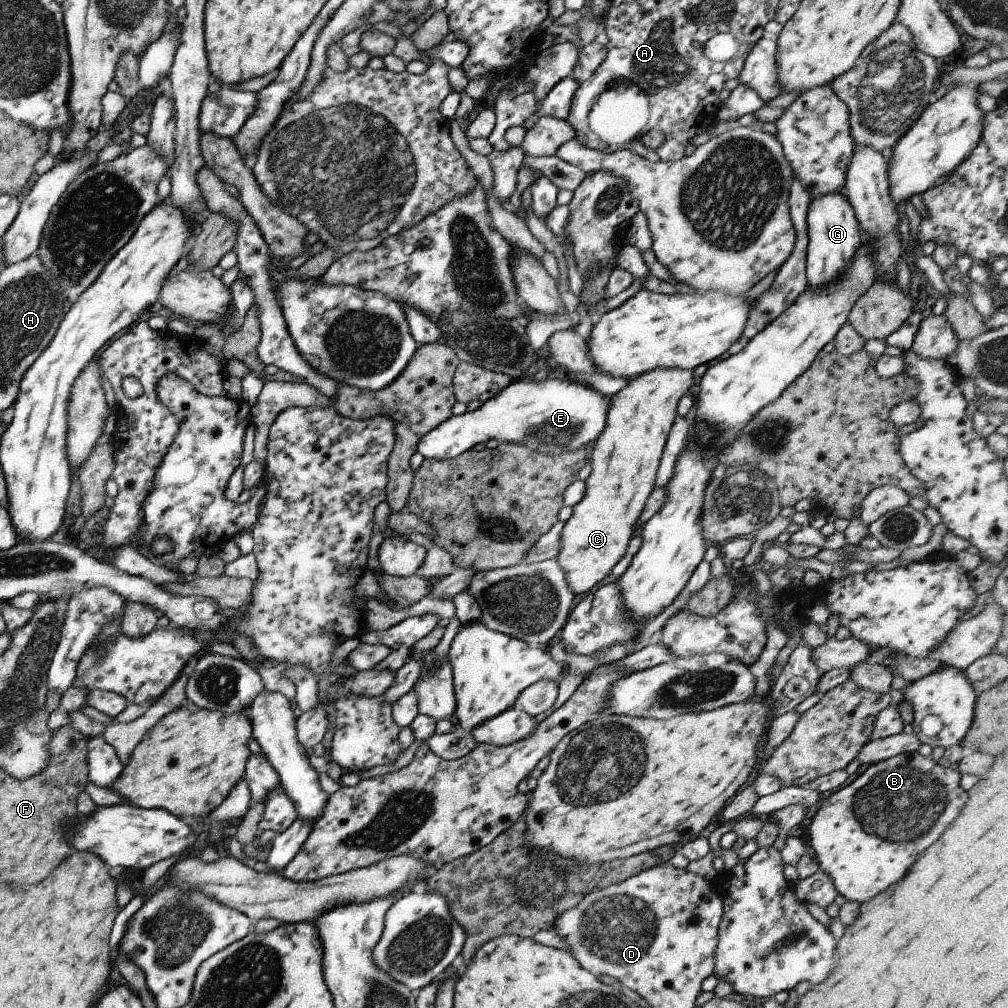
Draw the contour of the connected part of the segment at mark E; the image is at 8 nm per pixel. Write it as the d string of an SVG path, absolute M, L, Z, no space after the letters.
M549 375L544 380L535 381L533 377L525 376L513 379L491 398L482 402L475 410L446 418L435 428L426 432L417 442L416 451L424 459L448 459L459 456L471 449L474 444L483 444L487 440L499 440L502 443L523 445L531 451L539 451L548 455L558 455L564 451L571 452L591 446L601 434L605 426L605 415L610 407L610 396L599 393L593 387L575 380Z

